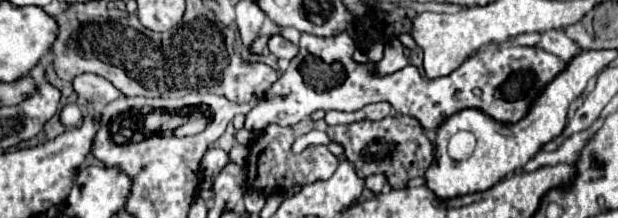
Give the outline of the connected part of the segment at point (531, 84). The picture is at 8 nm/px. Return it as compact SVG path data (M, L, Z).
M347 32L329 36L329 38L321 38L321 36L313 36L313 34L301 34L299 54L291 60L285 74L269 88L269 100L259 102L247 114L245 128L251 132L259 132L269 124L291 126L291 124L301 122L303 118L307 118L315 110L355 112L367 104L375 104L375 102L389 102L399 114L407 114L411 118L417 118L425 130L437 130L447 118L451 118L453 114L467 110L467 108L481 110L483 114L487 114L489 118L493 118L495 122L501 122L501 124L517 124L521 118L525 118L529 114L533 102L541 96L545 86L549 82L553 82L553 78L557 78L557 74L561 74L561 70L565 70L565 66L567 66L567 62L563 62L555 54L545 52L543 48L529 48L529 46L495 48L495 46L491 46L491 48L485 48L485 50L469 56L457 70L453 70L449 76L443 76L443 78L427 80L419 74L419 70L415 66L405 66L403 70L395 72L393 76L379 78L379 76L371 74L373 64L365 64L365 66L355 64L353 52L355 52L355 42L351 40L351 36Z

